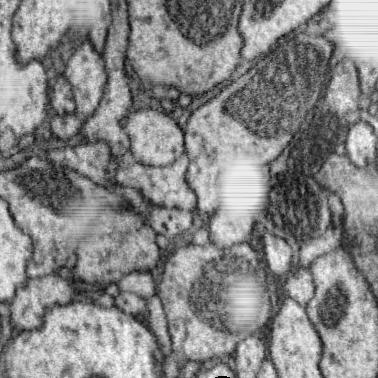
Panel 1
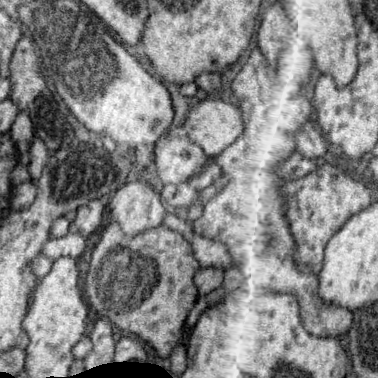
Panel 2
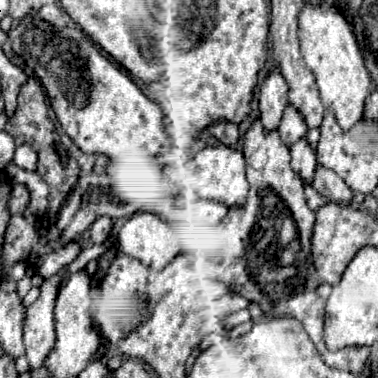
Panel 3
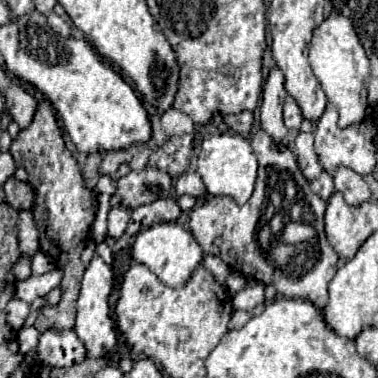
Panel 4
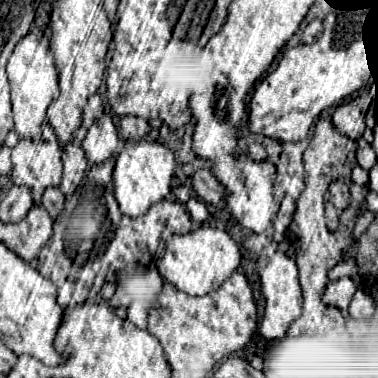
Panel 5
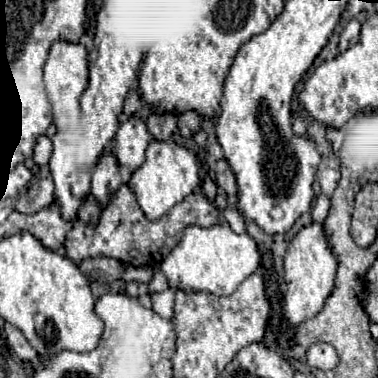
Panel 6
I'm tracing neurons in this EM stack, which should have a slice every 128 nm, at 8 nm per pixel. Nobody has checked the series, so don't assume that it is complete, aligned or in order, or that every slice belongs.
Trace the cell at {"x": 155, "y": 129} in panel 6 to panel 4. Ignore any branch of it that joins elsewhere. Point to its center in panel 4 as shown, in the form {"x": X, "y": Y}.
{"x": 242, "y": 123}

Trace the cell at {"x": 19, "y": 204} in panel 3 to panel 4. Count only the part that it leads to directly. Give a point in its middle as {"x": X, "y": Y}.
{"x": 17, "y": 194}

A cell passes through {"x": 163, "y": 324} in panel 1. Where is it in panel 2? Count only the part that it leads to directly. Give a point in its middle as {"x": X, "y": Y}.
{"x": 207, "y": 279}

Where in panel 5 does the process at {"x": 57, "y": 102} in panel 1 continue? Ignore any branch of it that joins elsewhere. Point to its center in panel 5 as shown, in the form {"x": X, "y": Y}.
{"x": 75, "y": 165}

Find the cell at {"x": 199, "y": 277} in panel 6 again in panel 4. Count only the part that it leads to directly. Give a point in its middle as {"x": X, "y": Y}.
{"x": 171, "y": 253}

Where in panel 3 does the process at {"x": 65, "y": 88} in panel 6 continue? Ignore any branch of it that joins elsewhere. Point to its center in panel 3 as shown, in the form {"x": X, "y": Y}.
{"x": 329, "y": 53}

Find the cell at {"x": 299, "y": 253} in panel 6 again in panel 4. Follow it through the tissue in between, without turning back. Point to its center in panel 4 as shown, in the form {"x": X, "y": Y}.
{"x": 92, "y": 325}

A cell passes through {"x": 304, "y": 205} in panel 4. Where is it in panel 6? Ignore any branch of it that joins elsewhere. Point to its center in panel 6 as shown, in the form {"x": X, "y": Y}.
{"x": 123, "y": 233}

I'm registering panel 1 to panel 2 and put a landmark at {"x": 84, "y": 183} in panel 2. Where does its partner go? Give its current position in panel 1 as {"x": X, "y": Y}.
{"x": 277, "y": 212}

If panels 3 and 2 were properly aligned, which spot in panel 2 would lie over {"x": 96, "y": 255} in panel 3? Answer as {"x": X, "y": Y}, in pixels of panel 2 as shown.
{"x": 89, "y": 230}

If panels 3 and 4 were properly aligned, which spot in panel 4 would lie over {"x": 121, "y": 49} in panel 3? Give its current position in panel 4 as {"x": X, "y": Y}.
{"x": 124, "y": 52}

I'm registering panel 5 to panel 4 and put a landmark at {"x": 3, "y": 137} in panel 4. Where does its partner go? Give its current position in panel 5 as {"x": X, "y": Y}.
{"x": 374, "y": 137}

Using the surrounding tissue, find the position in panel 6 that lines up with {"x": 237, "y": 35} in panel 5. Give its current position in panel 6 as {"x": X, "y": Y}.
{"x": 279, "y": 30}

